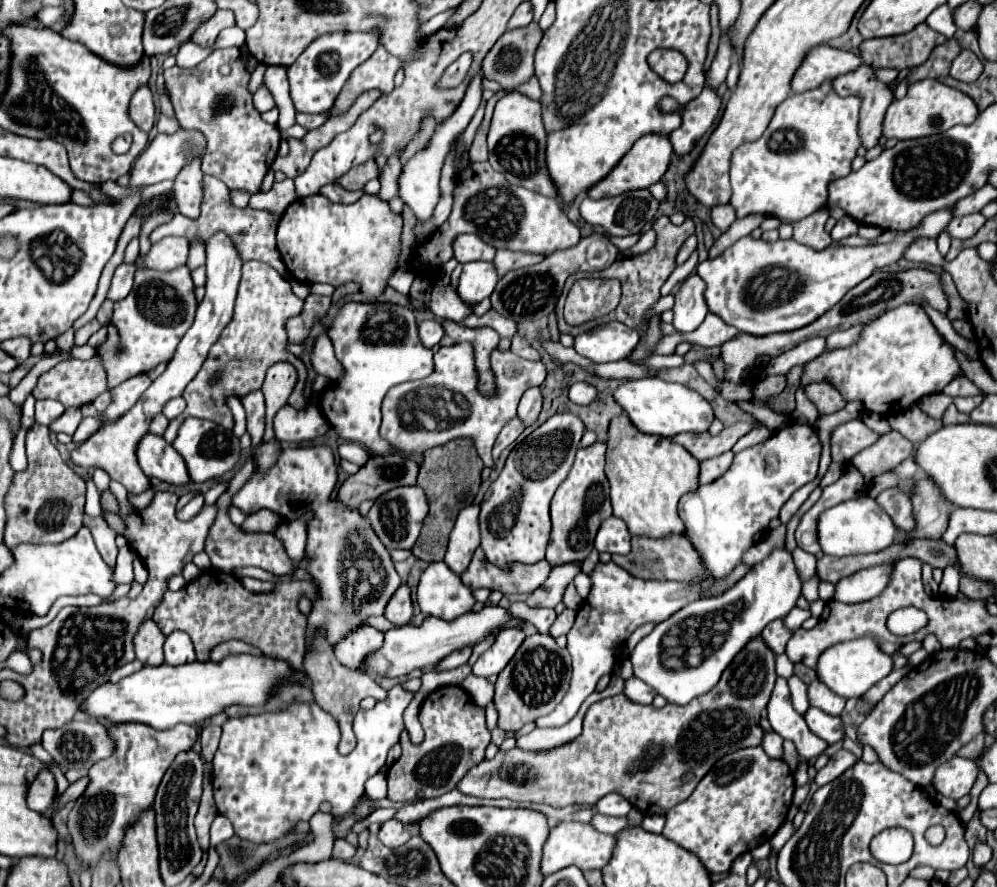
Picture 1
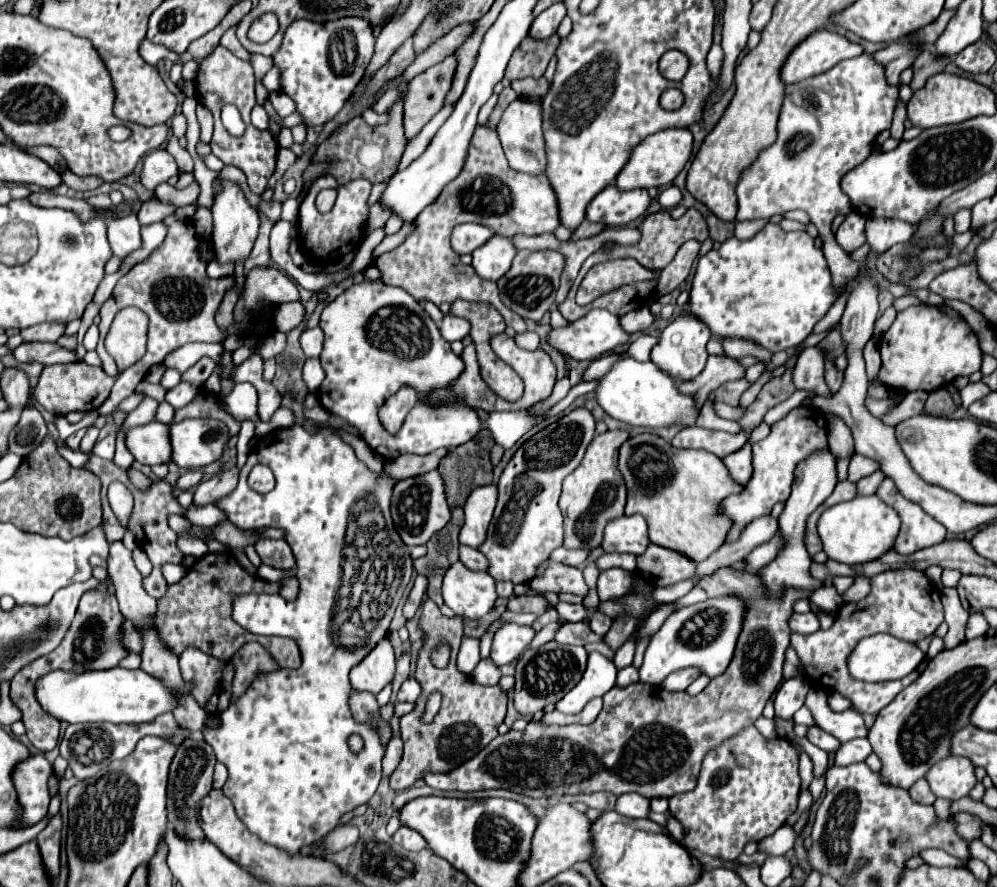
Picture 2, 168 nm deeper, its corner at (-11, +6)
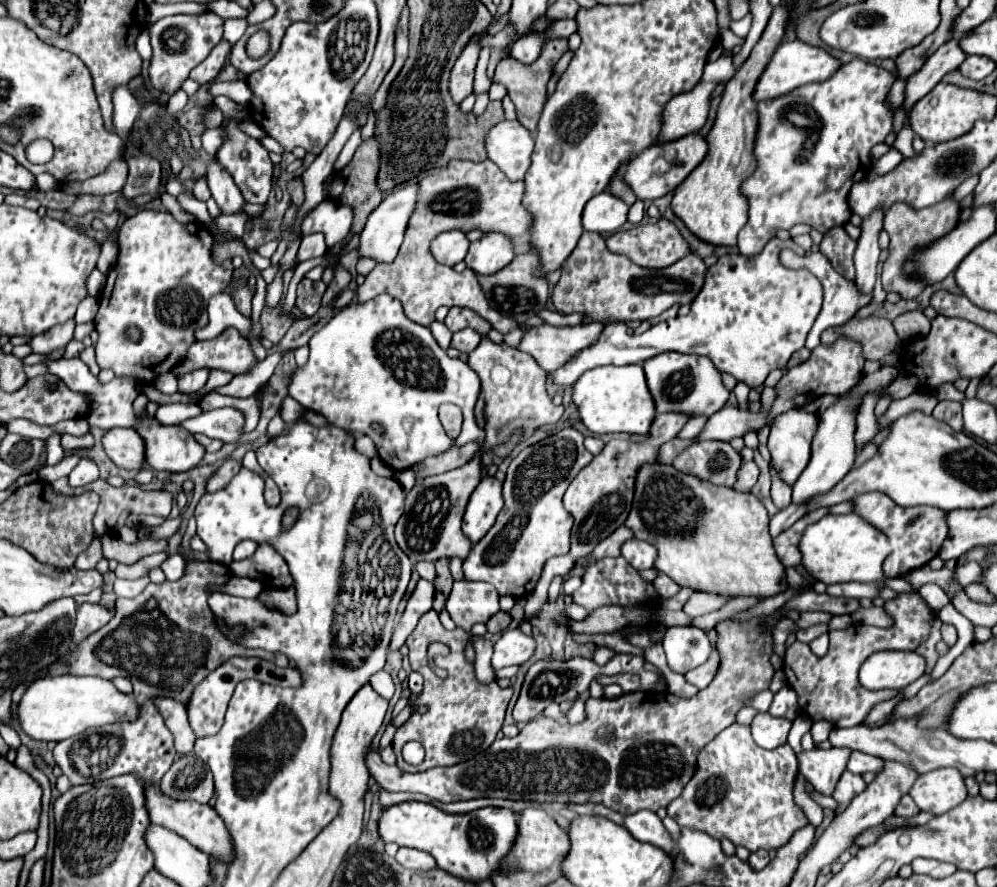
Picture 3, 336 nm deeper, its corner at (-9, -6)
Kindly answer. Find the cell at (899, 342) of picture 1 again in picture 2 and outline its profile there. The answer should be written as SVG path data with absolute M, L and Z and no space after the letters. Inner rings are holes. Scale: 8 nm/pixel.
M909 306L897 312L895 322L881 338L881 370L879 382L901 392L927 390L947 386L959 376L971 376L981 368L981 348L965 320L947 318L941 310L929 306Z

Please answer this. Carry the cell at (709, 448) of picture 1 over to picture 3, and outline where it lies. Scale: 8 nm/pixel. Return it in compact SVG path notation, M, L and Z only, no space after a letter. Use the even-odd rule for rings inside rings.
M707 440L685 448L683 454L675 458L673 466L683 474L697 476L699 480L715 486L733 488L737 482L737 470L741 466L741 456L727 442Z

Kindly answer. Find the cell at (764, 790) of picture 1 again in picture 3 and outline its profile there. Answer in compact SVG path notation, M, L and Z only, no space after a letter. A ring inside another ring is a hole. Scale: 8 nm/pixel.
M731 724L721 734L717 734L697 756L697 770L693 778L683 788L681 796L677 796L667 806L667 814L677 820L679 826L691 826L711 834L713 838L729 838L735 846L745 846L749 852L755 850L779 850L785 846L791 836L807 826L807 818L803 810L793 800L793 784L799 774L797 756L789 744L783 744L775 750L759 748L753 738L749 726Z

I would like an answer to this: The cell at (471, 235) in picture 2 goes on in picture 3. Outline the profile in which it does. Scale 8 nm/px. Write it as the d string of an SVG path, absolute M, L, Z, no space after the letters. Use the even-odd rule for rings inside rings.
M461 230L441 232L431 240L431 254L439 264L453 266L465 258L469 244L471 242L465 238Z

